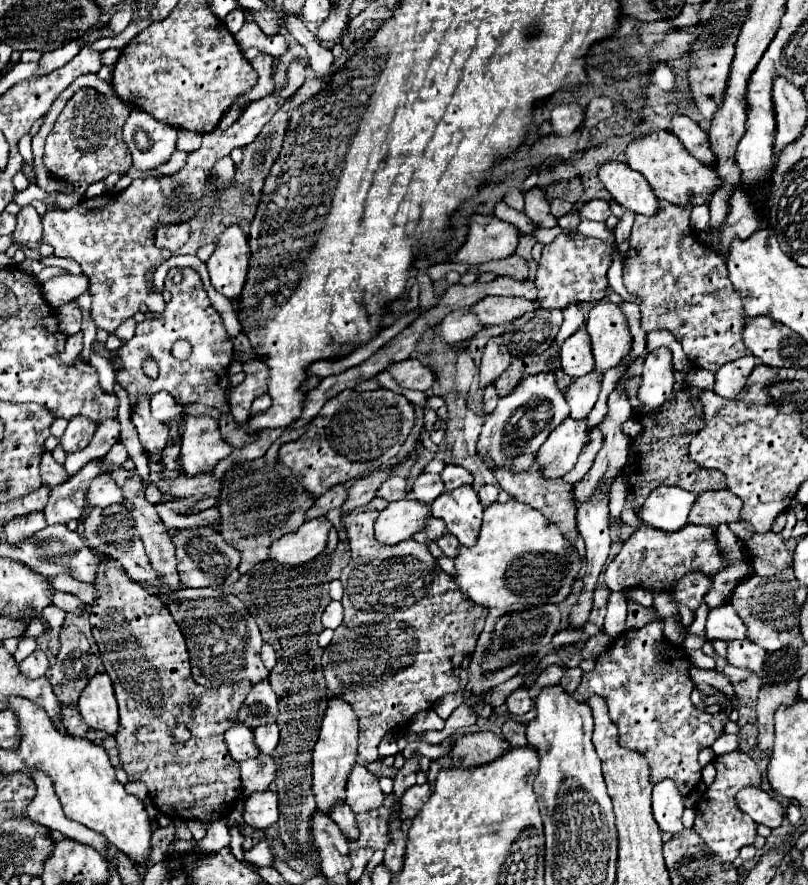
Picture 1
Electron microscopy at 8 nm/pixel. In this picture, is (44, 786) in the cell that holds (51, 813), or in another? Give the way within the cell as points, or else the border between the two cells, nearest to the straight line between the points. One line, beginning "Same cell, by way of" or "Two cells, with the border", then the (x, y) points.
Same cell, by way of (48, 800)

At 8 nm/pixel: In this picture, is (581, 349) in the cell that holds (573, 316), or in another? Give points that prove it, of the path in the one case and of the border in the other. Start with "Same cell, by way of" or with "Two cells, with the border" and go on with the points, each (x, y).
Two cells, with the border (560, 346), (564, 343), (564, 340), (566, 340), (566, 338), (569, 338), (574, 332), (576, 332), (576, 330), (578, 330), (578, 328), (584, 326)

